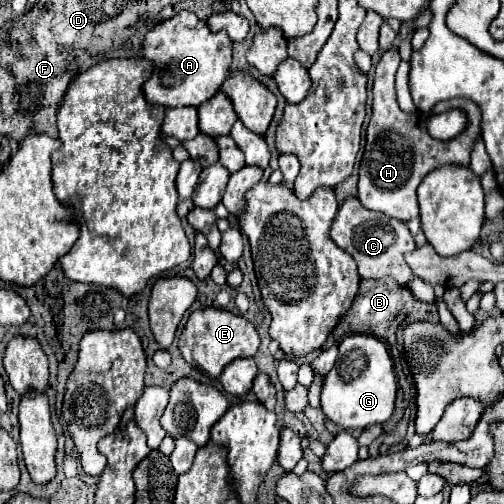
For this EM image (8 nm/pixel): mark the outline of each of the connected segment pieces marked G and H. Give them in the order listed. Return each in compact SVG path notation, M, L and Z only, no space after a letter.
M352 334L338 344L334 368L322 380L320 408L326 418L346 430L362 430L368 424L382 424L394 412L396 374L386 344L368 334Z
M396 46L384 50L380 62L376 64L374 86L372 86L372 94L374 94L372 118L366 130L366 146L364 146L364 156L360 164L358 200L368 210L376 210L386 216L408 222L410 218L418 216L416 188L430 170L444 164L468 166L472 144L476 144L476 136L480 136L480 108L476 108L472 100L464 100L464 98L452 98L448 102L440 102L436 106L436 112L446 112L448 108L458 106L466 110L470 124L466 132L462 132L454 140L442 142L432 138L426 130L426 114L422 112L406 114L398 108L396 90L394 90L394 74L398 70L398 64L400 64L400 54Z

